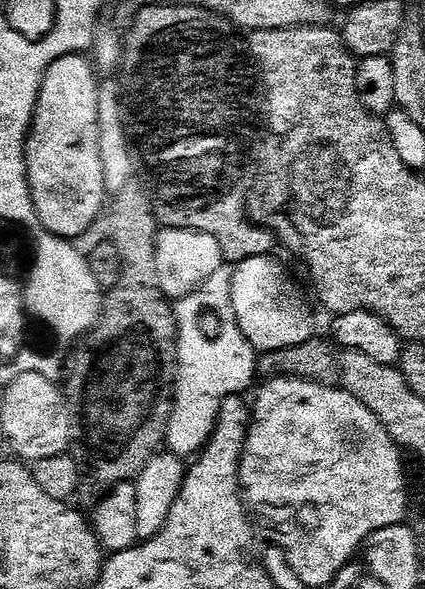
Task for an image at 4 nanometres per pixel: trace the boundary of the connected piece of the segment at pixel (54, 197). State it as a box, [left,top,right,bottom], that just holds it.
[26,54,108,240]

